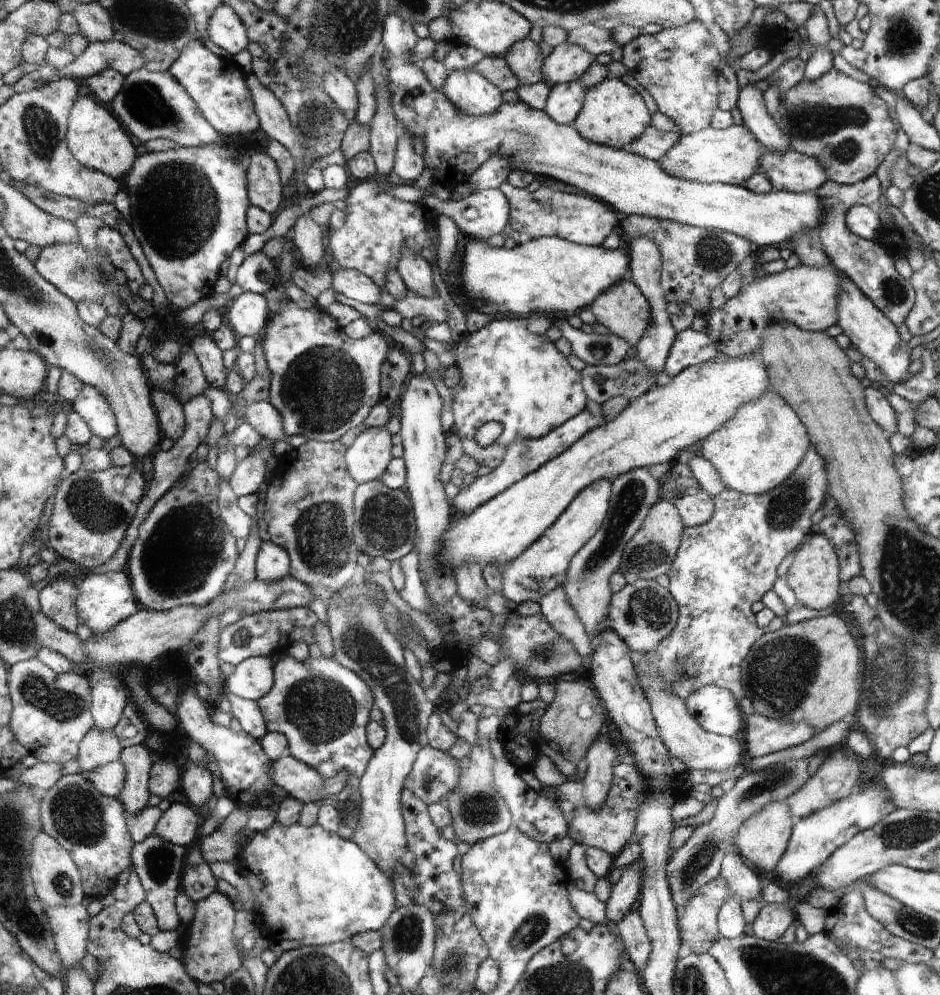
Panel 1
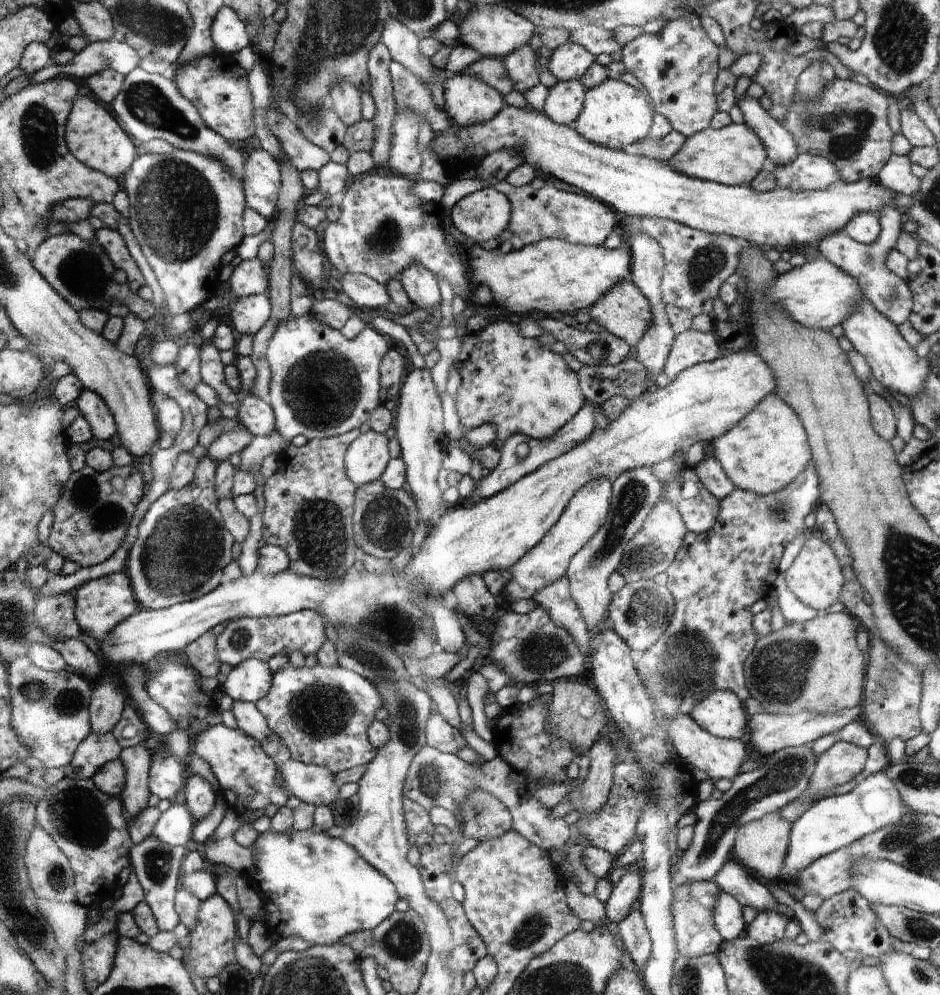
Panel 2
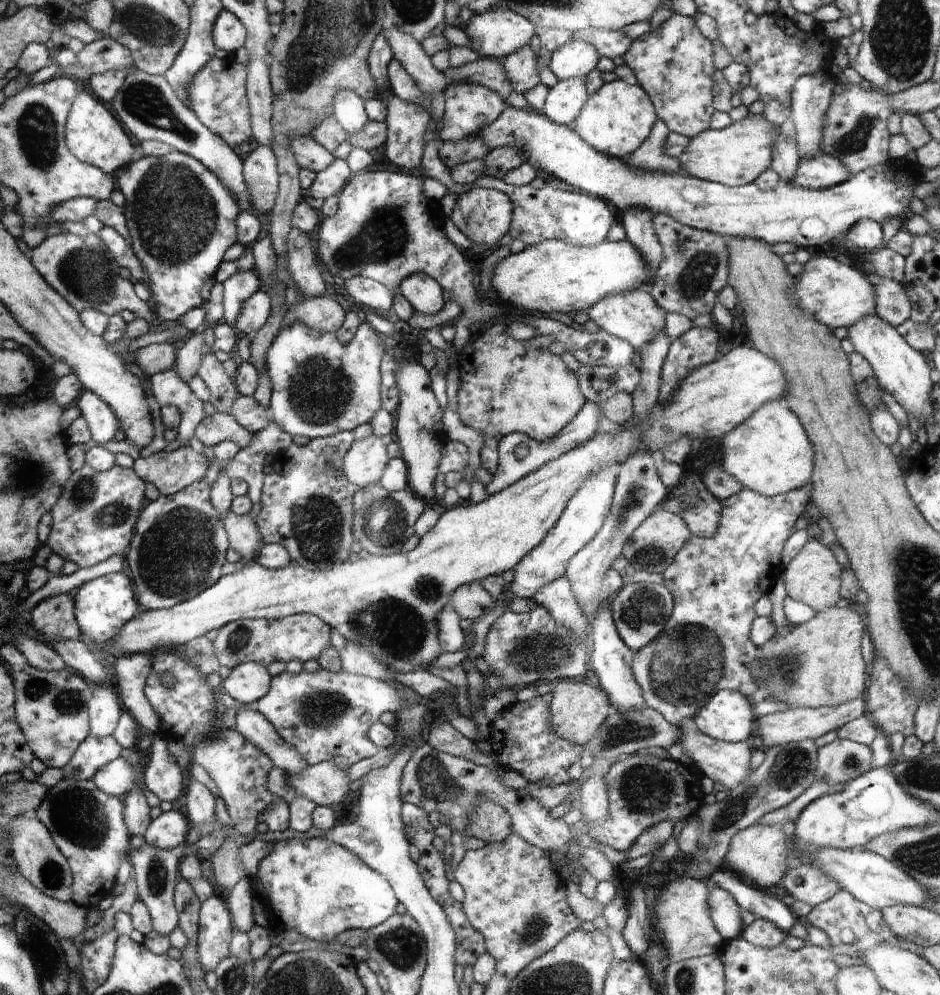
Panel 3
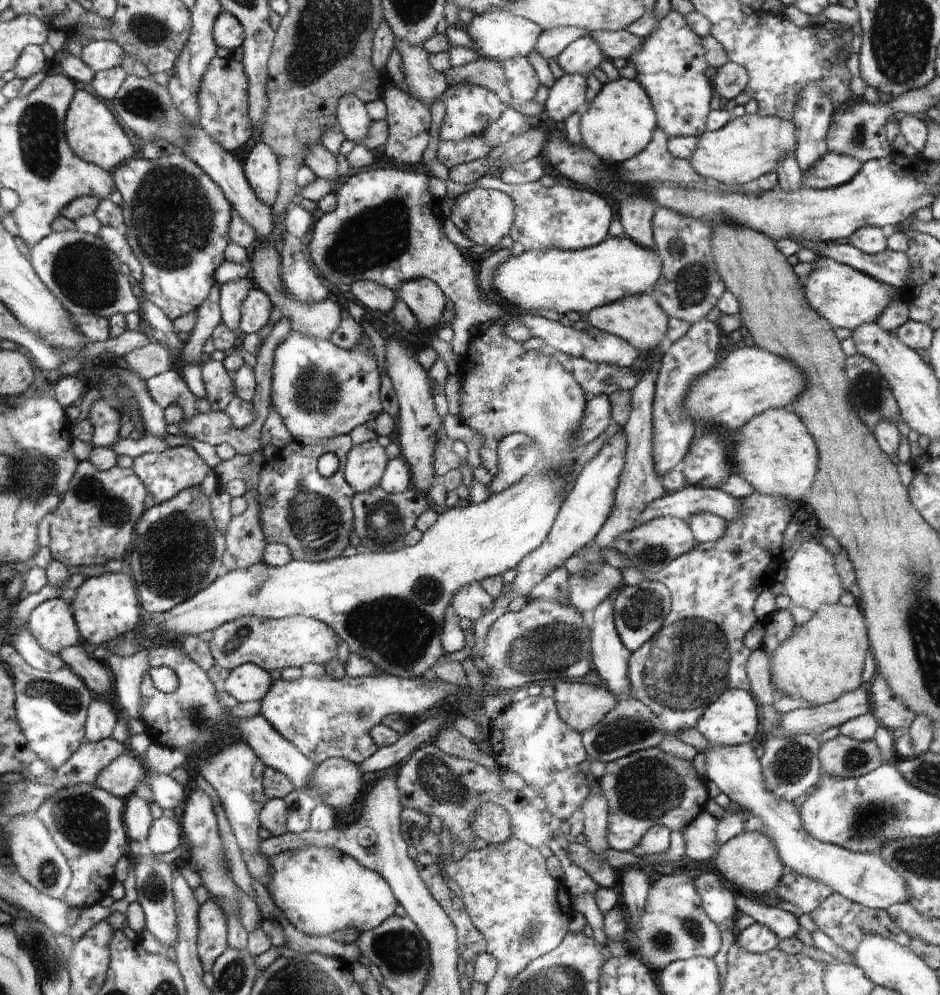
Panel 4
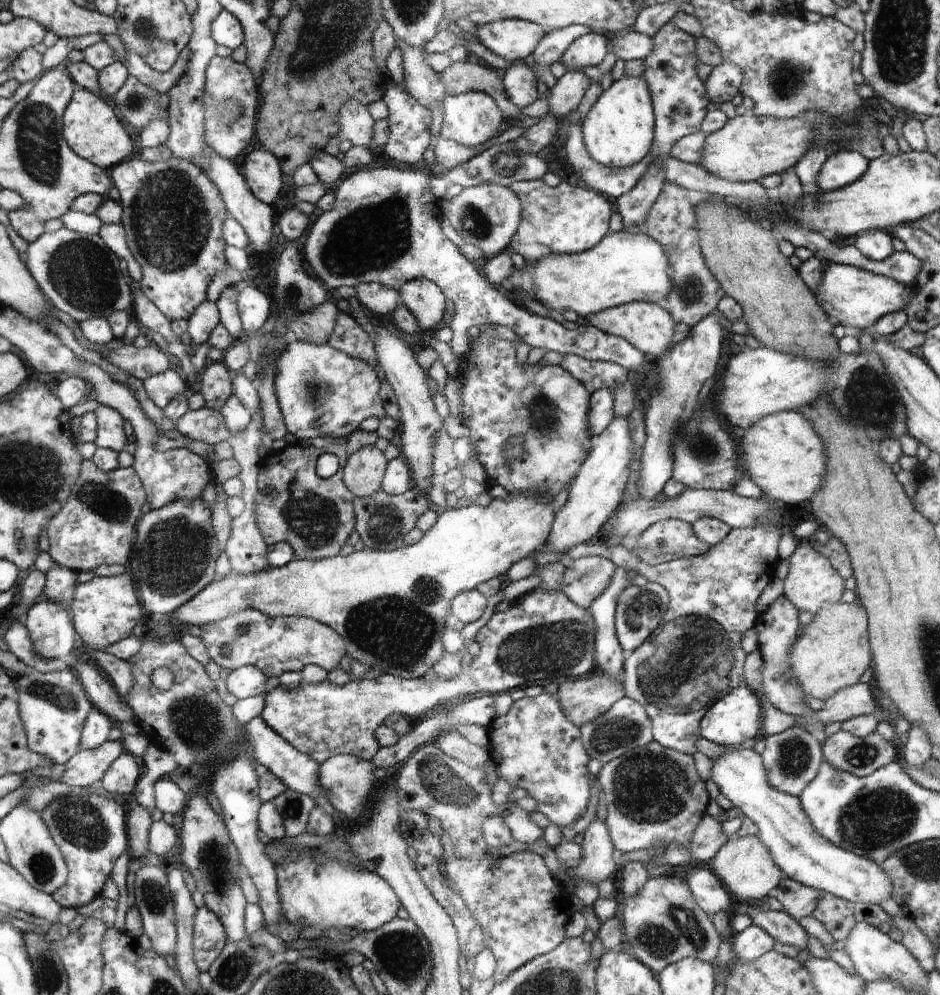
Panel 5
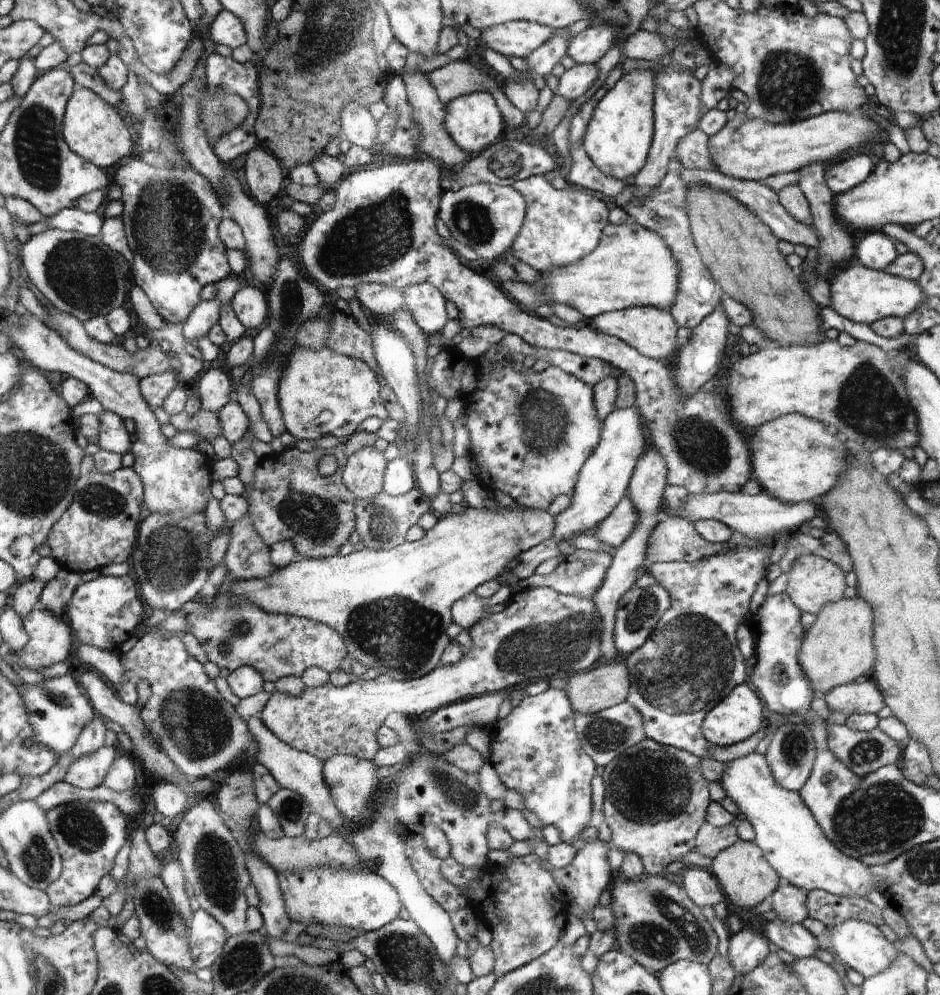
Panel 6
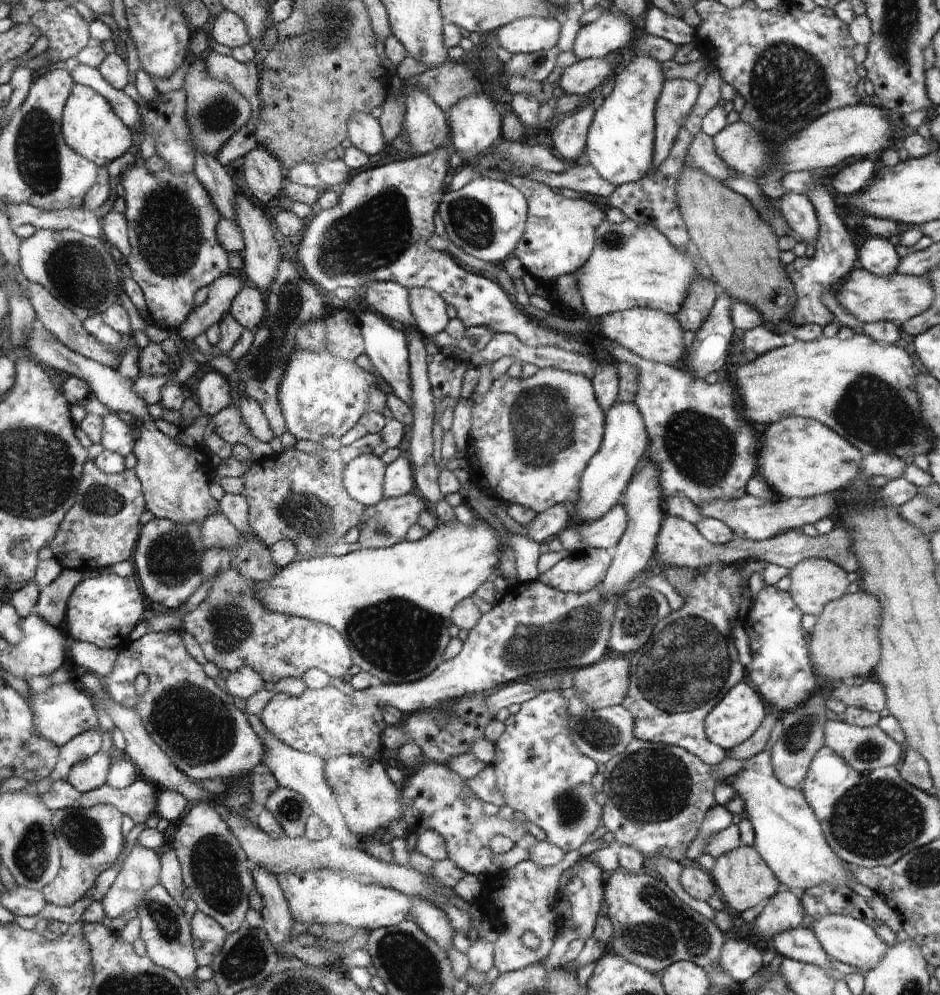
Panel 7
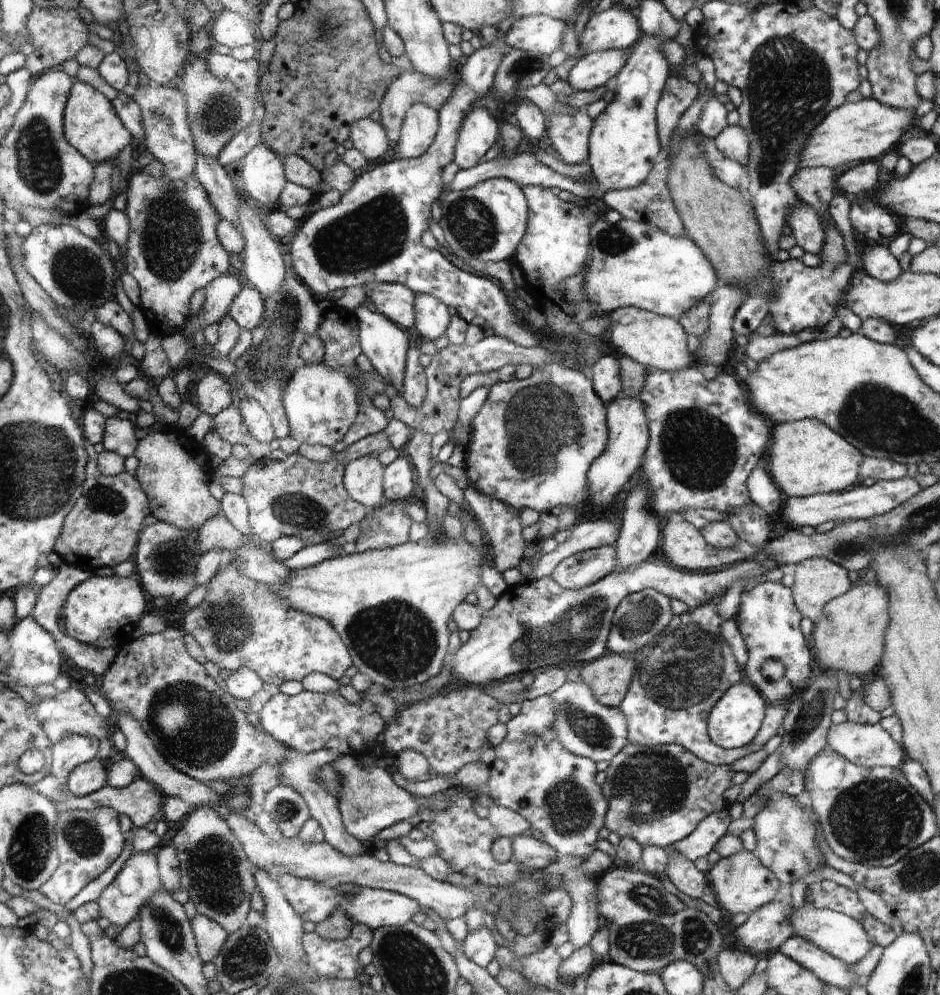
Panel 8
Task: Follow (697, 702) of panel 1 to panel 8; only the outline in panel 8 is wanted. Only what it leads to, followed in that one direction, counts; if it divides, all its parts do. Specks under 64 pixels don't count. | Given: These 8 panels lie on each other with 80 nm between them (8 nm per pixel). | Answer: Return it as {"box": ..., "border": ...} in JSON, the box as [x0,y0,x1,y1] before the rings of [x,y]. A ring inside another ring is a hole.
{"box":[707,681,764,748],"border":[[[740,681],[740,684],[733,684],[718,699],[712,707],[707,718],[707,733],[710,740],[716,746],[722,748],[738,748],[747,746],[749,742],[758,734],[764,718],[764,700],[760,694],[748,684],[748,681]]]}

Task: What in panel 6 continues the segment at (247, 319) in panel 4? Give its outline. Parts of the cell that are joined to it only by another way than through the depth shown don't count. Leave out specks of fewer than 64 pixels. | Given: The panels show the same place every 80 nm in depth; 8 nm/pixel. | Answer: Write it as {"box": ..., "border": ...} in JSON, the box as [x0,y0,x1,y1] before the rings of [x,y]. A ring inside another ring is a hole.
{"box":[231,286,268,332],"border":[[[242,286],[233,296],[231,303],[247,332],[254,332],[266,320],[268,304],[264,294],[256,287]]]}

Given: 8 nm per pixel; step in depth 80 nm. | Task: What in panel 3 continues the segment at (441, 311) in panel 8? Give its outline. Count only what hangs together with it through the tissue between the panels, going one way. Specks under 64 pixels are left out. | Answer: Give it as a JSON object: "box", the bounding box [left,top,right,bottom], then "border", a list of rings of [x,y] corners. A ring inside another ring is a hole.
{"box":[398,272,446,315],"border":[[[422,272],[408,276],[398,289],[402,296],[410,302],[413,311],[426,315],[436,315],[446,303],[440,284]]]}

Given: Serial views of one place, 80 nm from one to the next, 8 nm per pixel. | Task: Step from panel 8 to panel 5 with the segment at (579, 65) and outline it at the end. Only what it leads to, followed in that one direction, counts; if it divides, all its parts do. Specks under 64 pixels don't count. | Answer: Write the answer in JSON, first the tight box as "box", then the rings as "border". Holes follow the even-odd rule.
{"box":[547,70,590,120],"border":[[[567,70],[566,74],[549,90],[547,98],[552,114],[556,114],[562,120],[564,116],[575,111],[586,98],[589,87],[590,78],[584,72]]]}

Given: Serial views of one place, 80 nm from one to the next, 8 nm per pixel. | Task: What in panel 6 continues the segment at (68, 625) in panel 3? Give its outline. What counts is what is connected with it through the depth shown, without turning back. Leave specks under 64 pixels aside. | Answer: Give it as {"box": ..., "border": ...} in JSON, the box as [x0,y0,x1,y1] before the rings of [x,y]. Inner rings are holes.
{"box":[1,609,72,671],"border":[[[34,609],[25,619],[31,636],[23,653],[10,650],[5,644],[1,649],[16,654],[24,665],[40,671],[68,658],[72,650],[72,632],[68,624],[52,609]]]}

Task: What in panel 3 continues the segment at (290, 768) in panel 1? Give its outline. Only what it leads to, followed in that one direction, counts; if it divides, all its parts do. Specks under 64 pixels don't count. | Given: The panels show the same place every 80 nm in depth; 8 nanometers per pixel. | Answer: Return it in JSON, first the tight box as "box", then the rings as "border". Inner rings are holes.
{"box":[290,760,352,807],"border":[[[333,760],[308,765],[290,778],[294,791],[306,796],[313,804],[332,807],[352,792],[349,770],[340,768]]]}

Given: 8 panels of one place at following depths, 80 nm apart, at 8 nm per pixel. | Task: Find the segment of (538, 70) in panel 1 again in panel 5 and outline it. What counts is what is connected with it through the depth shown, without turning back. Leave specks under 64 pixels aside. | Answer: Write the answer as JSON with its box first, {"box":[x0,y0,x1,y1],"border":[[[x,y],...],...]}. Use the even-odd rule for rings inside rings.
{"box":[502,64,538,110],"border":[[[512,64],[502,73],[503,86],[513,104],[520,110],[534,103],[538,97],[536,76],[524,64]]]}

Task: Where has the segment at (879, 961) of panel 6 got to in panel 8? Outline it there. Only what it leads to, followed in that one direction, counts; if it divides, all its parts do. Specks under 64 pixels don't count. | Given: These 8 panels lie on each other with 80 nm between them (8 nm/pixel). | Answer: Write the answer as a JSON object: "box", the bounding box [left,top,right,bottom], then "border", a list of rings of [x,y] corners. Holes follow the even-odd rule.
{"box":[791,904,876,965],"border":[[[808,904],[802,908],[793,908],[791,923],[796,935],[812,941],[818,948],[824,949],[824,952],[831,953],[833,957],[843,960],[847,965],[859,963],[868,956],[873,946],[876,946],[869,939],[869,934],[860,924],[860,921],[854,920],[844,913],[837,913],[832,909],[817,909]]]}

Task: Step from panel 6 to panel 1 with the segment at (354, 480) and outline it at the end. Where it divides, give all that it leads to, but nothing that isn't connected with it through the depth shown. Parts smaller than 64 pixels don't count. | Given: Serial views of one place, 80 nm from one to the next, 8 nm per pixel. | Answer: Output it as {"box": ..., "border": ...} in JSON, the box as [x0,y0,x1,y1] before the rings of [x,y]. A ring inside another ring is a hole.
{"box":[347,427,392,483],"border":[[[368,427],[347,449],[347,467],[359,483],[381,478],[392,460],[392,440],[386,427]]]}

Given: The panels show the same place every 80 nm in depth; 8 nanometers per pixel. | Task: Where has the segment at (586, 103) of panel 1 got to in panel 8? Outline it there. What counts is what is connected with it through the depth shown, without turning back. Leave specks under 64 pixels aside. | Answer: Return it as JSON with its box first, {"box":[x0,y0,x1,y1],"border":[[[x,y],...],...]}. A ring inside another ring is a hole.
{"box":[586,35,670,190],"border":[[[640,35],[634,50],[630,54],[617,74],[614,99],[607,104],[605,110],[593,120],[593,127],[589,136],[589,153],[586,162],[589,164],[591,174],[604,190],[620,190],[637,187],[642,184],[659,159],[662,145],[659,143],[658,104],[663,96],[667,84],[670,64],[664,58],[661,44],[664,39]]]}

